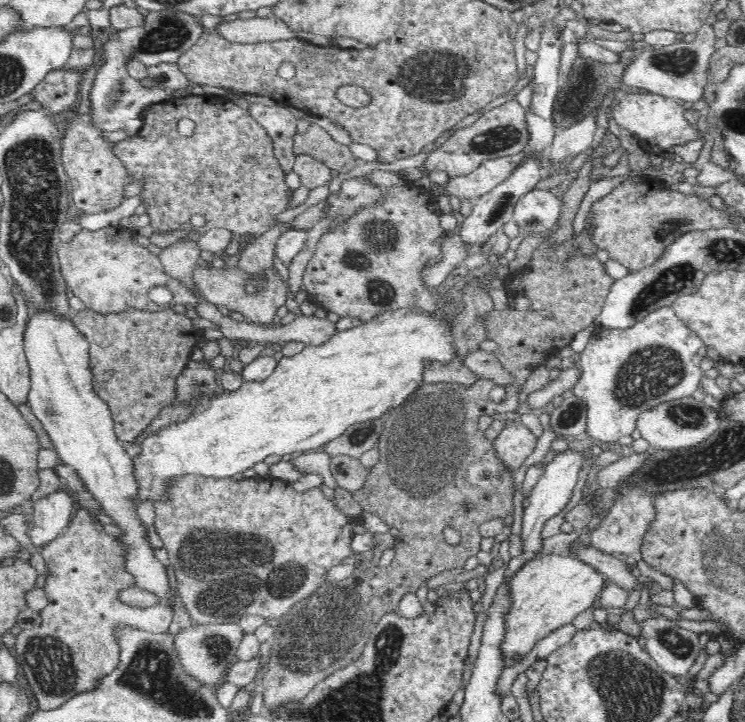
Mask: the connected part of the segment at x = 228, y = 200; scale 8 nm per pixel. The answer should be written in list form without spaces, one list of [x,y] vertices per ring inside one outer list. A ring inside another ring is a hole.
[[[188,95],[187,97],[174,98],[159,101],[146,108],[141,114],[142,130],[136,134],[130,134],[128,140],[116,142],[112,153],[119,162],[123,163],[124,178],[140,180],[142,190],[140,198],[142,204],[148,208],[150,226],[154,232],[170,232],[182,228],[182,222],[178,222],[180,216],[192,216],[200,214],[205,218],[205,224],[198,229],[199,233],[205,233],[210,228],[226,228],[234,234],[232,242],[226,246],[226,254],[232,256],[240,250],[240,240],[246,238],[258,238],[272,229],[276,224],[276,216],[290,206],[288,198],[288,184],[286,174],[273,151],[273,140],[266,129],[258,124],[249,113],[226,97],[211,95]],[[180,118],[190,118],[195,122],[195,131],[191,136],[182,136],[176,130]],[[251,157],[256,163],[247,162]]]

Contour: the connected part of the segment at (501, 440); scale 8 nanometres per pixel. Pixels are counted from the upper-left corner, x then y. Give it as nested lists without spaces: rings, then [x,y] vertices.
[[[508,418],[507,424],[493,441],[498,460],[508,472],[518,470],[536,448],[536,437],[520,420]]]

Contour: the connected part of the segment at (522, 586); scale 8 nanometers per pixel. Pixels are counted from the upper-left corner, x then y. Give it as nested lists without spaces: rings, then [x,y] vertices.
[[[547,551],[529,561],[524,561],[520,565],[520,570],[508,580],[510,588],[510,598],[512,598],[512,608],[508,614],[504,614],[506,606],[503,608],[503,639],[499,641],[499,654],[503,657],[503,662],[514,662],[514,656],[526,656],[539,640],[546,638],[557,628],[571,623],[577,614],[589,607],[598,606],[598,594],[611,580],[598,570],[594,569],[580,559],[572,558],[562,551]]]

